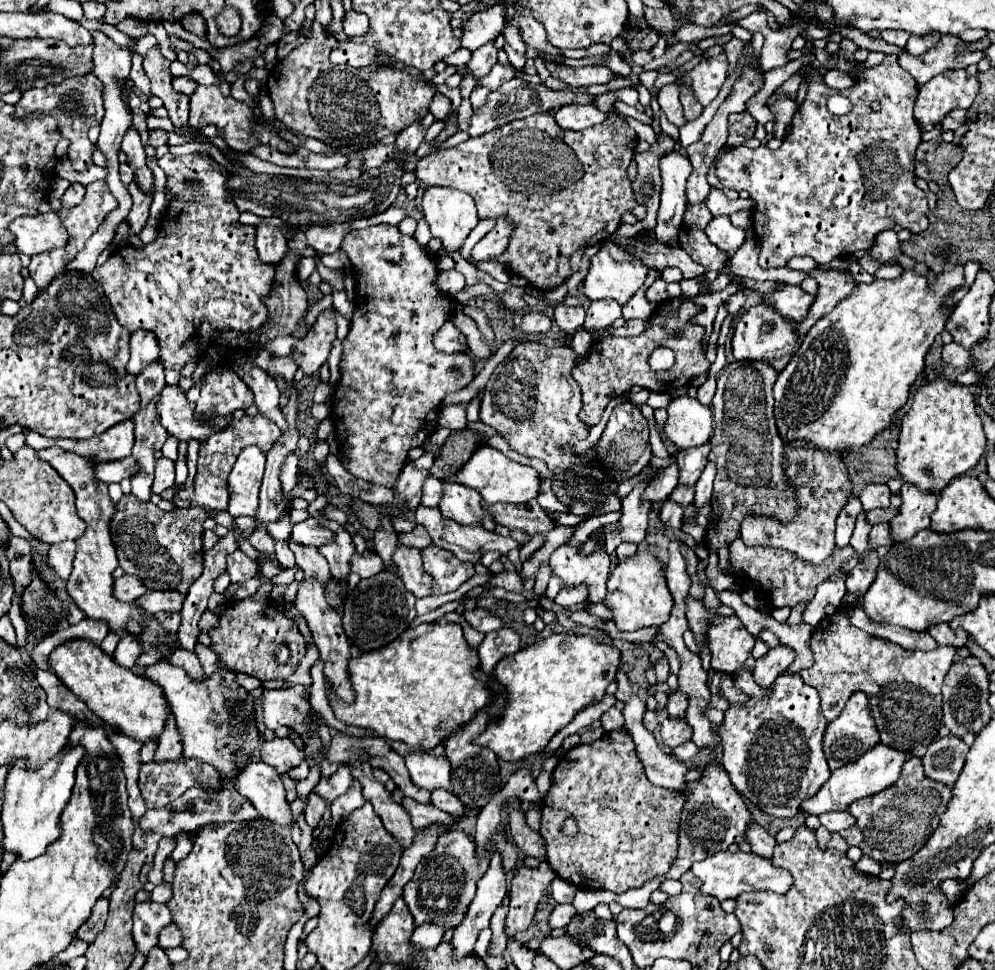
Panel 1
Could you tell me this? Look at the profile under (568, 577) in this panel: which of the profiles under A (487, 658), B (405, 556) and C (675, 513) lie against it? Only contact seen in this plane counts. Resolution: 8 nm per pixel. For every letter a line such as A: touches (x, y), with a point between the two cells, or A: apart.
A: apart
B: apart
C: apart

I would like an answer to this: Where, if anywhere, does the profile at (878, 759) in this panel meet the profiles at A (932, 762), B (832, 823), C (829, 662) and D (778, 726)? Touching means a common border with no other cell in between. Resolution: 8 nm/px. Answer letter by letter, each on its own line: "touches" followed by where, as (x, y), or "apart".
A: apart
B: touches (832, 811)
C: touches (894, 749)
D: touches (815, 792)

